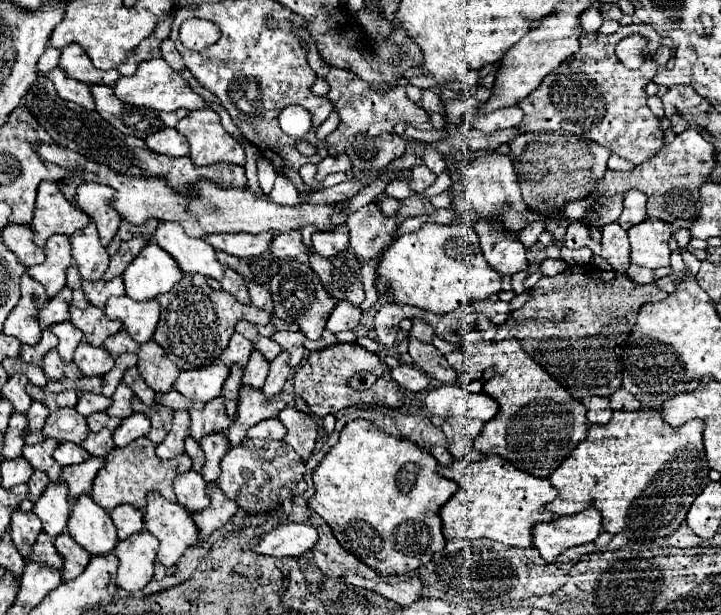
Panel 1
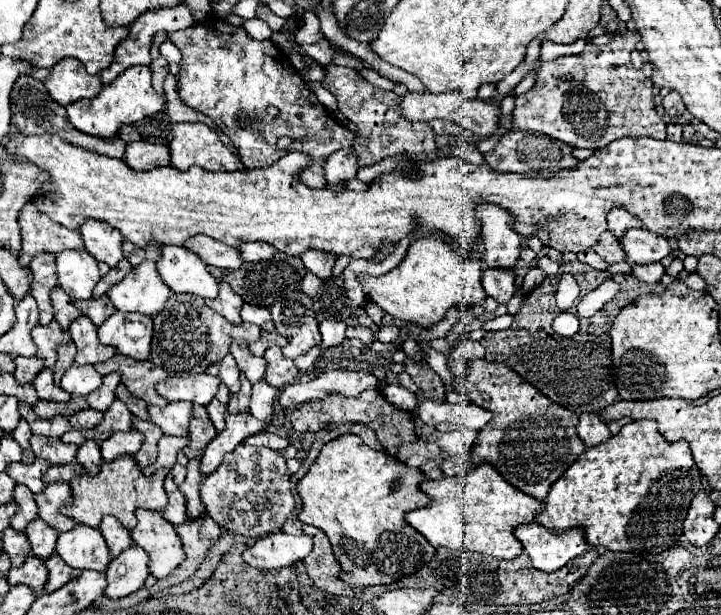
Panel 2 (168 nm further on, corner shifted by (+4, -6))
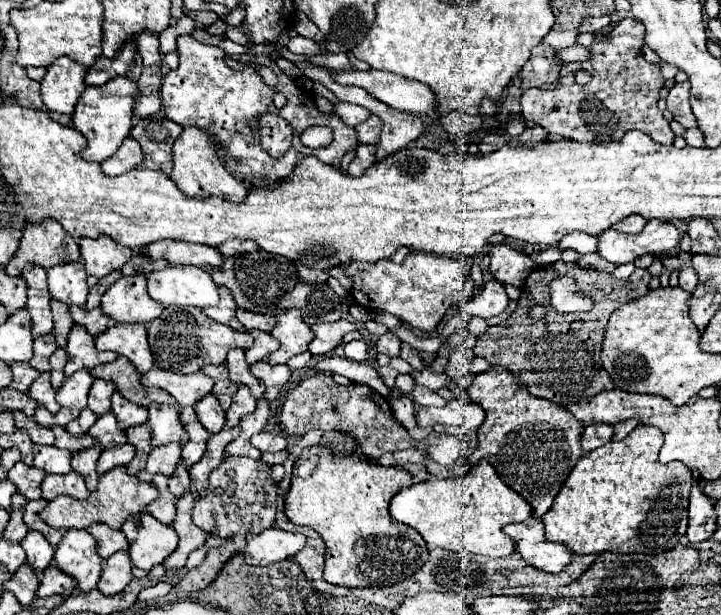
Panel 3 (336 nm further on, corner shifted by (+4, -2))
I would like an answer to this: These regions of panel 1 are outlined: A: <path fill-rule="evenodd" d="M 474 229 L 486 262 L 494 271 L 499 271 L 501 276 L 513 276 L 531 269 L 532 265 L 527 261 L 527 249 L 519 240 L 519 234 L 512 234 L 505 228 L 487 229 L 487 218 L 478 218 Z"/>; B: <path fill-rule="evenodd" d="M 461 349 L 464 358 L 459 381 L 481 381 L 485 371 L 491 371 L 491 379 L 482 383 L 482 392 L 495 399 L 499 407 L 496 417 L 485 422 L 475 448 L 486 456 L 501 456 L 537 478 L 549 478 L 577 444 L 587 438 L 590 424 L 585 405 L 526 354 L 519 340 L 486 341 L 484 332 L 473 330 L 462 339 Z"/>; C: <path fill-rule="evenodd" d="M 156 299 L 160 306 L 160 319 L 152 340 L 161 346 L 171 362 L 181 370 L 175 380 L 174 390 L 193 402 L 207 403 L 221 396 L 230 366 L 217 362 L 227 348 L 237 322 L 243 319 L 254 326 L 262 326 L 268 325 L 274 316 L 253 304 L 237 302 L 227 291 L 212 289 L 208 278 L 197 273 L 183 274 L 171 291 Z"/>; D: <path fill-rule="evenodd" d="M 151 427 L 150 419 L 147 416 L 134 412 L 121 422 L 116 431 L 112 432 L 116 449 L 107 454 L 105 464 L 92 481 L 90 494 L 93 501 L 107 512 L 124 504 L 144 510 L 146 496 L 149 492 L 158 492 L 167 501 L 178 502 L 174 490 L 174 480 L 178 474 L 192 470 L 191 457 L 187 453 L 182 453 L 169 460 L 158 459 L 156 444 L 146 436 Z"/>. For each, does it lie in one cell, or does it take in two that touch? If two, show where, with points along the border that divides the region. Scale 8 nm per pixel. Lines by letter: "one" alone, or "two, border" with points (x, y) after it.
A: one
B: one
C: two, border (216, 363), (198, 368), (181, 370)
D: two, border (146, 436), (138, 436), (125, 446), (116, 448)

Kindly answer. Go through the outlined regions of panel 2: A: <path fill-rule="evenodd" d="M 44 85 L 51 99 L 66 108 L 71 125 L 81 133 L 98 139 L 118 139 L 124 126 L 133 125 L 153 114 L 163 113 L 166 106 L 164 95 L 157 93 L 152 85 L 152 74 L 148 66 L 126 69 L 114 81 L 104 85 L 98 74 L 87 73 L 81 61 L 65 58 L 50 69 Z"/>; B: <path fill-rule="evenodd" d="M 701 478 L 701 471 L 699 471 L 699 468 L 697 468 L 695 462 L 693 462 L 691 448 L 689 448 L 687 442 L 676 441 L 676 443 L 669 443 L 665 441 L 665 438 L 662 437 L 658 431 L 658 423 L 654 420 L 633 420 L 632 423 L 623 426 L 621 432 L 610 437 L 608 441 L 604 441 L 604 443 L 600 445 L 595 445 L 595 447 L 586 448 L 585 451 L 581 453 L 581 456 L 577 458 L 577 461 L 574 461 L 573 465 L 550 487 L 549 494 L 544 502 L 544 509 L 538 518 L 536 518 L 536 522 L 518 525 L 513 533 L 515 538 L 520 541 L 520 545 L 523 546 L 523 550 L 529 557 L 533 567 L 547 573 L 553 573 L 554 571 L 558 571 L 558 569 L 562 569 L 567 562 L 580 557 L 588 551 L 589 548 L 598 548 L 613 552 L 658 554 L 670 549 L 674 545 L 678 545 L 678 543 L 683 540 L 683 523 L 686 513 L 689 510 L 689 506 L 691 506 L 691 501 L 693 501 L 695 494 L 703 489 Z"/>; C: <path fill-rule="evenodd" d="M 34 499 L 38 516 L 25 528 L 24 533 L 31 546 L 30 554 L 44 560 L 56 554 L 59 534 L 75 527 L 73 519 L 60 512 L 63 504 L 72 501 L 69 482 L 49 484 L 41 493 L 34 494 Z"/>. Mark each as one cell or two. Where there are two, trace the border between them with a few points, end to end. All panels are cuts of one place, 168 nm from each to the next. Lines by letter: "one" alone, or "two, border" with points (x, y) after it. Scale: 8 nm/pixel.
A: two, border (103, 84), (95, 96), (80, 98), (65, 107)
B: two, border (536, 522), (553, 532), (577, 527), (583, 532), (584, 541), (590, 547)
C: two, border (37, 516), (44, 520), (58, 534)

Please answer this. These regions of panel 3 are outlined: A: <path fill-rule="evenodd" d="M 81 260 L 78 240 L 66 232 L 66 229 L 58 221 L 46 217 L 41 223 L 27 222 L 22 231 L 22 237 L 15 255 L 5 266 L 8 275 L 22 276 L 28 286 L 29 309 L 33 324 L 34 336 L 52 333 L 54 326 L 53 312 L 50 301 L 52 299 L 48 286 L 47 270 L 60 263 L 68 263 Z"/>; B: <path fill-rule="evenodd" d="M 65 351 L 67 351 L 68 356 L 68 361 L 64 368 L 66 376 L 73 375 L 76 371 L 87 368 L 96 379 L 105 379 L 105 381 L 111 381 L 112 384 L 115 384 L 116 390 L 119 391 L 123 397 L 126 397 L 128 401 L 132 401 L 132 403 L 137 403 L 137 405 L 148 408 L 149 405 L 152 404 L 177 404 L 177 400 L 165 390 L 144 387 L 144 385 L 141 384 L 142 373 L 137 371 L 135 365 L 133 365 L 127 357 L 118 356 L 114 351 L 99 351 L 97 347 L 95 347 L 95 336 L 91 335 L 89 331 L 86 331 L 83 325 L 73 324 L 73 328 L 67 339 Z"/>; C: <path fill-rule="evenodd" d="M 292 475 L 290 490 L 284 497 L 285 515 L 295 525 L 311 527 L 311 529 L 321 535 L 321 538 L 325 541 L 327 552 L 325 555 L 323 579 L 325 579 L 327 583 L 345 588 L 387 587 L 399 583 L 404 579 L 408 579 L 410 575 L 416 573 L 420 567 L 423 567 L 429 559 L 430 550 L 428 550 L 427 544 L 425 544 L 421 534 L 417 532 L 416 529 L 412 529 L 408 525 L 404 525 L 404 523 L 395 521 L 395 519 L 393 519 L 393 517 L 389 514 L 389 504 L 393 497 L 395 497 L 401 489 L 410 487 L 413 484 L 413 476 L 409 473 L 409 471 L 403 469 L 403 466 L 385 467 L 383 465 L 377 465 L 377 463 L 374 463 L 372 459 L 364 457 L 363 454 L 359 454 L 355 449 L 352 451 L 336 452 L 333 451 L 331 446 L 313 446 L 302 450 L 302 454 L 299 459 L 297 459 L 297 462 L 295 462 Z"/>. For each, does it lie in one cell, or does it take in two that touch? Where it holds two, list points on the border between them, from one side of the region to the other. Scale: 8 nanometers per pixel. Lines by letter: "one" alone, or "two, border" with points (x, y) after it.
A: two, border (46, 270), (40, 264), (30, 261), (21, 270), (22, 275)
B: two, border (118, 356), (109, 362), (97, 364), (90, 370)
C: one

